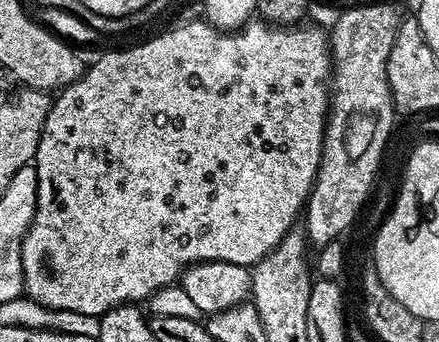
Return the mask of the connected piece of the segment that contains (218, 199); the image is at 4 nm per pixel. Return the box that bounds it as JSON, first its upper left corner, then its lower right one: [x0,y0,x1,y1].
[21,21,331,317]

